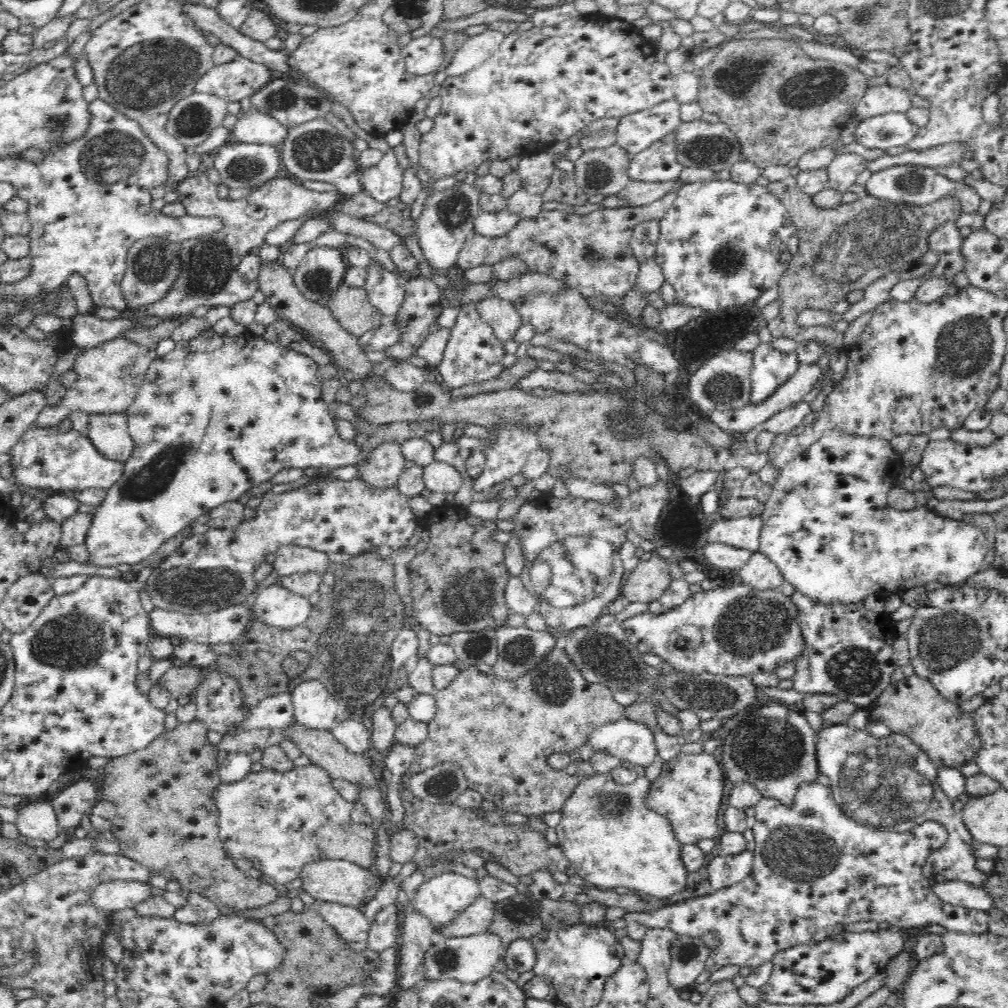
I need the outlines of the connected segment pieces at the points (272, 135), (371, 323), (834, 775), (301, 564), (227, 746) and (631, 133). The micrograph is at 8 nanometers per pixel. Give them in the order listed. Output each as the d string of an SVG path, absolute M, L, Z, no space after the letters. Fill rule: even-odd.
M250 107L246 113L239 113L238 120L228 136L228 142L269 144L279 148L285 143L288 129L265 112Z
M345 284L328 297L327 308L339 326L356 337L380 328L383 319L379 311L368 303L368 294L364 288Z
M842 723L827 724L818 734L817 760L819 769L822 774L832 780L832 797L837 804L842 804L844 798L838 788L842 764L846 762L850 752L854 752L854 744L858 746L858 740L860 740L860 750L866 748L866 734L864 734L864 730L858 730Z
M295 542L278 545L274 553L271 567L279 577L306 571L322 571L324 574L335 566L330 563L328 553Z
M252 728L226 734L216 745L216 751L222 750L228 754L242 752L248 756L257 751L264 751L269 746L268 740L272 731L270 728Z
M672 97L646 110L622 117L615 129L616 144L630 154L642 152L656 140L677 130L682 122L680 106Z

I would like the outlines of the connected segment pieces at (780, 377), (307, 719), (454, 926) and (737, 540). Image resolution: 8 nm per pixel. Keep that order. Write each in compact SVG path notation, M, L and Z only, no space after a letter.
M760 343L754 350L750 374L750 402L762 404L797 372L801 366L796 352L785 352L774 343Z
M318 680L295 685L292 690L294 720L308 729L332 731L337 723L340 704Z
M480 895L441 934L446 938L460 938L485 933L489 930L494 914L495 902Z
M746 516L734 519L715 517L708 530L708 542L756 552L759 550L763 519L761 516Z

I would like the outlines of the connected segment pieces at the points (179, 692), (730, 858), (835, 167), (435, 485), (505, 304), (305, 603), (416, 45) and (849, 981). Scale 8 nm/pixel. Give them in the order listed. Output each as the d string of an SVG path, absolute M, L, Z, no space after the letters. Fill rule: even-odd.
M175 663L173 667L164 672L156 682L165 688L171 698L186 700L196 690L201 679L202 669L196 666Z
M746 850L738 855L716 856L707 866L710 884L717 891L745 880L751 873L754 854Z
M854 152L838 153L827 166L829 181L827 186L845 193L856 184L856 178L866 170L869 160Z
M434 459L422 467L422 478L425 487L431 490L432 493L456 493L460 490L460 486L464 484L462 473L448 462Z
M486 298L476 304L476 311L480 319L489 324L493 335L502 342L514 340L523 323L510 301Z
M278 582L257 591L250 612L255 620L289 630L308 620L312 604L305 596L290 592Z
M418 36L412 38L406 46L402 46L401 56L408 72L415 75L436 73L443 63L443 37Z
M899 928L878 929L866 932L843 932L832 940L824 940L822 944L810 944L810 946L798 945L787 948L776 953L773 962L771 977L765 985L759 988L758 996L760 1000L772 1004L807 1005L807 1004L834 1004L840 1002L844 996L848 996L854 988L863 982L870 980L879 972L885 970L886 966L878 964L888 964L892 956L892 948L902 946L902 936L908 935L901 932Z

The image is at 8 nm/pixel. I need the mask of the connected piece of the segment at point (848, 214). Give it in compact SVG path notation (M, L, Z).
M792 175L769 182L767 189L791 214L799 239L798 252L792 256L790 266L778 282L778 316L767 327L781 342L791 338L798 343L816 340L838 349L842 347L844 334L836 332L833 325L799 328L795 321L802 310L828 308L828 284L824 282L846 286L852 282L858 284L858 290L864 291L878 278L883 278L883 274L902 272L914 261L922 259L930 250L931 234L945 222L958 220L963 213L961 200L954 192L923 205L889 201L865 192L855 202L822 209L814 206L811 196L796 187Z

